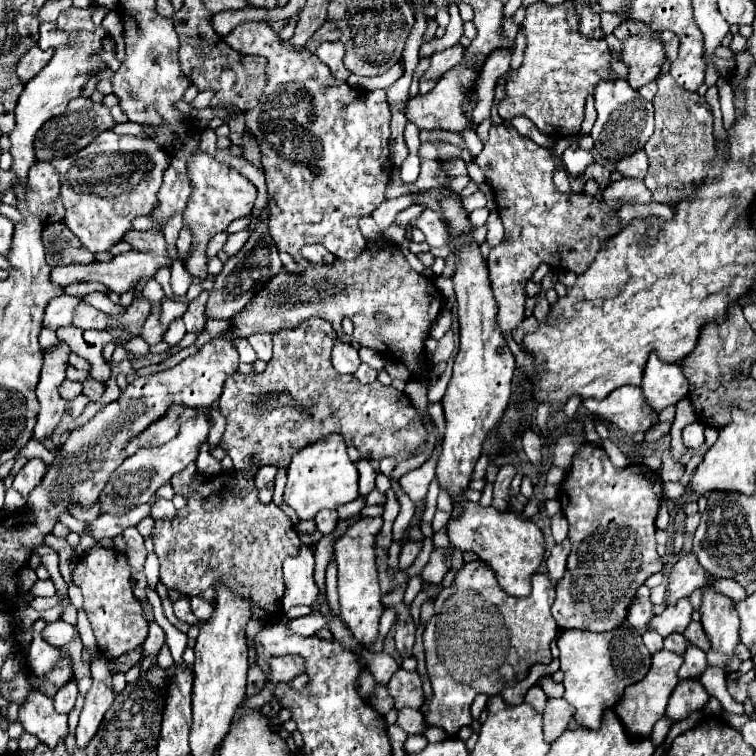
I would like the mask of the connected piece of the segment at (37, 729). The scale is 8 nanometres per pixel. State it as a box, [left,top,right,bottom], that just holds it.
[20,692,68,748]

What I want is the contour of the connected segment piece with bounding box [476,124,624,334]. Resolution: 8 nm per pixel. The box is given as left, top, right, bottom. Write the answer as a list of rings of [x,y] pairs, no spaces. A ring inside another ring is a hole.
[[[500,124],[490,128],[490,138],[476,156],[476,164],[484,170],[496,194],[498,214],[504,222],[504,240],[488,254],[488,270],[500,308],[498,324],[502,334],[510,334],[525,318],[527,295],[524,288],[540,264],[582,274],[592,264],[598,250],[602,250],[604,240],[624,228],[614,212],[606,208],[606,202],[598,202],[594,196],[582,192],[558,192],[552,182],[548,154],[546,148],[520,136],[514,128]]]

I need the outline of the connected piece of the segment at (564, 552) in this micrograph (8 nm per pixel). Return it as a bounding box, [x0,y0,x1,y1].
[546,540,570,582]

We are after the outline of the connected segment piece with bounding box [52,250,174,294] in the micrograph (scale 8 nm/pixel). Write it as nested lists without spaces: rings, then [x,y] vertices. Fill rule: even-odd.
[[[130,250],[126,254],[118,254],[114,256],[112,262],[98,262],[98,264],[88,264],[88,266],[80,266],[80,264],[72,264],[72,266],[56,266],[52,268],[52,280],[60,286],[68,286],[72,282],[102,282],[106,284],[112,292],[116,294],[124,294],[132,282],[138,282],[138,280],[148,280],[156,274],[158,268],[162,266],[172,266],[174,258],[172,256],[154,256],[154,254],[148,254],[148,252],[136,252],[136,250]]]

